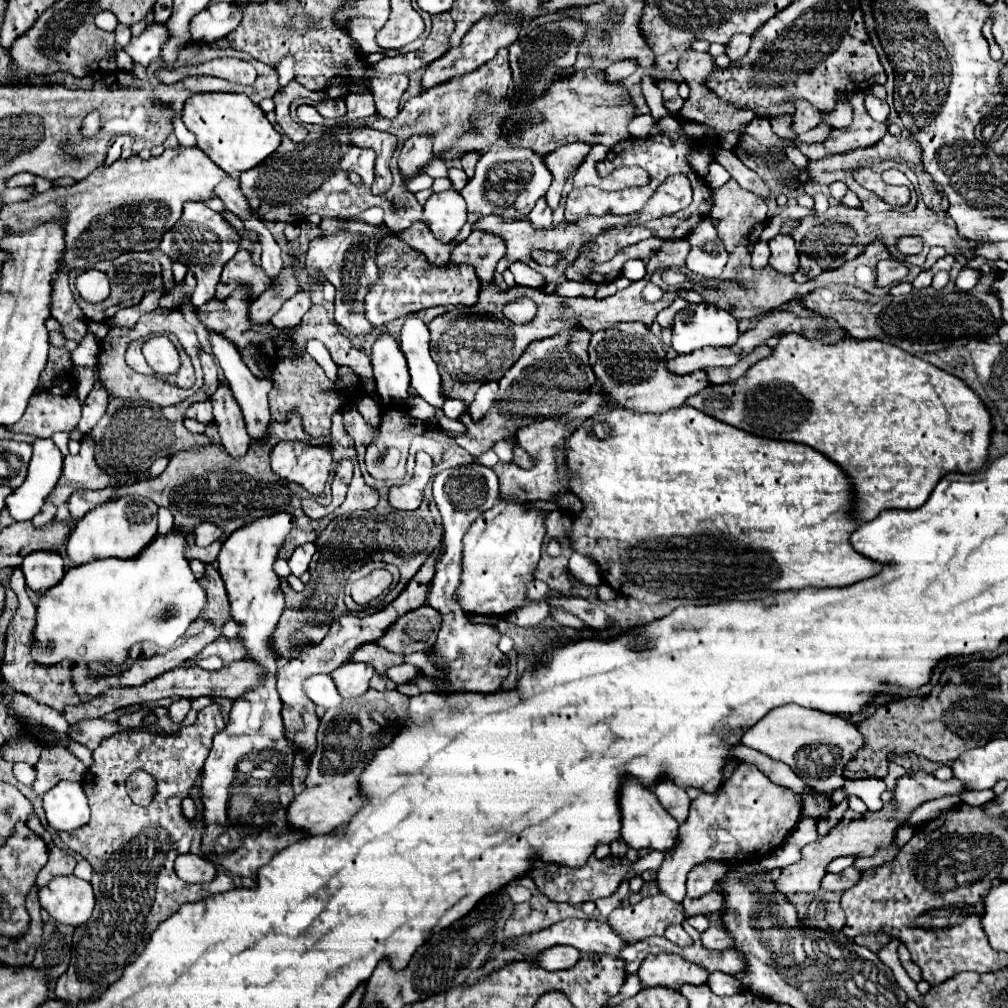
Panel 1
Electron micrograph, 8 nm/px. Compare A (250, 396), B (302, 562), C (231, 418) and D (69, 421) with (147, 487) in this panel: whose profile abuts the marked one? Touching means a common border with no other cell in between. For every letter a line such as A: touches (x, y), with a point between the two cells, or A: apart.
A: touches (265, 439)
B: touches (300, 545)
C: touches (232, 455)
D: apart

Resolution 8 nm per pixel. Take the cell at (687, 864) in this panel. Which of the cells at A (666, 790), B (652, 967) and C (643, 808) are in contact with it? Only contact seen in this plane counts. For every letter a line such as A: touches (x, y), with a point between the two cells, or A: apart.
A: touches (687, 816)
B: apart
C: touches (679, 837)

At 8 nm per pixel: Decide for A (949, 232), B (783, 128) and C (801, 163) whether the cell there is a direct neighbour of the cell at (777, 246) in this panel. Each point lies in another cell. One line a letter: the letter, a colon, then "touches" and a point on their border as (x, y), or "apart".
A: touches (797, 252)
B: apart
C: apart

